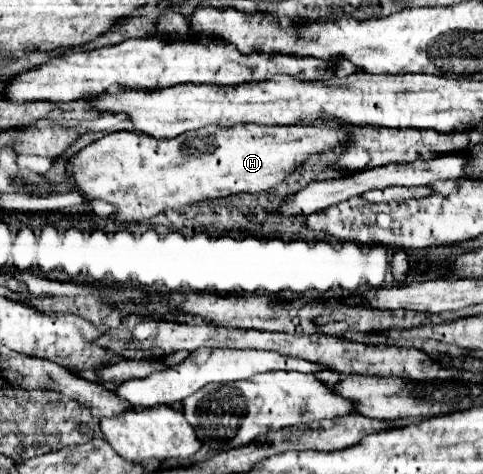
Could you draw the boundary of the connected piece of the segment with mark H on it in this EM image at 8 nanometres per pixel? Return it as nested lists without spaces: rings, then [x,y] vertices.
[[[203,127],[199,131],[183,133],[175,139],[157,139],[137,131],[117,131],[87,145],[77,157],[69,159],[67,171],[75,187],[87,201],[103,199],[117,207],[113,219],[143,221],[151,219],[165,209],[181,209],[191,203],[229,197],[235,193],[261,193],[285,181],[293,171],[309,161],[315,153],[325,153],[349,143],[351,133],[339,127]]]

